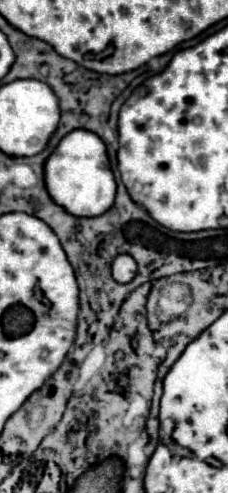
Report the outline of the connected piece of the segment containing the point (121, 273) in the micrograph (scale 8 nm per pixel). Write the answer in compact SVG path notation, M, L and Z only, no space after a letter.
M118 255L112 263L112 277L118 283L130 283L136 277L138 265L130 255Z

